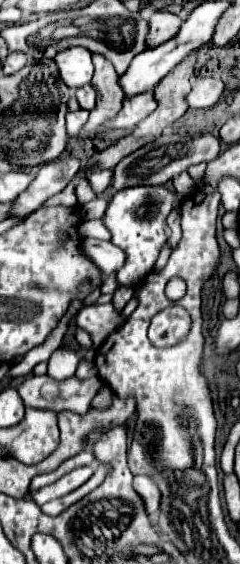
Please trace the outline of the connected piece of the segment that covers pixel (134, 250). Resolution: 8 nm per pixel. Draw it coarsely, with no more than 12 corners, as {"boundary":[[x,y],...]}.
{"boundary":[[118,190],[104,214],[126,252],[120,286],[138,284],[166,244],[184,194]]}

